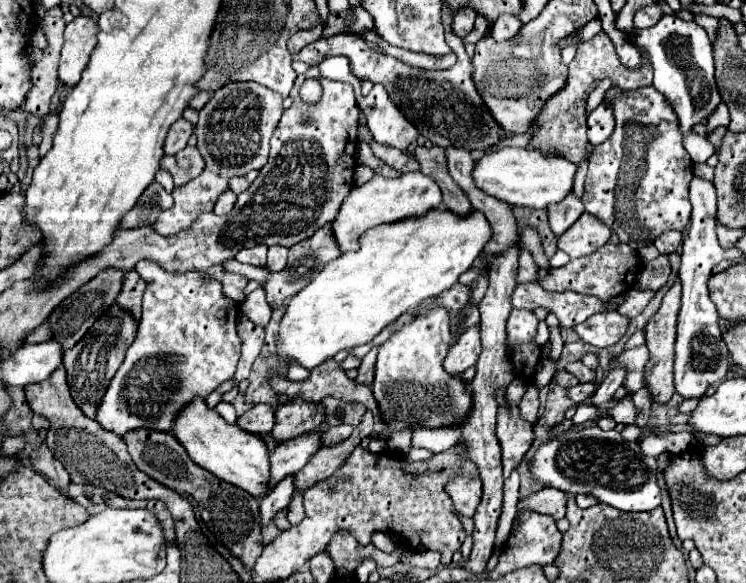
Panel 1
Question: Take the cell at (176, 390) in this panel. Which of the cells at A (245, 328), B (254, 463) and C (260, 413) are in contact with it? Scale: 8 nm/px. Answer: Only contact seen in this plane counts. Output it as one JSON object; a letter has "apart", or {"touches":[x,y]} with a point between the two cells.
{"A":{"touches":[240,355]},"B":{"touches":[182,407]},"C":"apart"}

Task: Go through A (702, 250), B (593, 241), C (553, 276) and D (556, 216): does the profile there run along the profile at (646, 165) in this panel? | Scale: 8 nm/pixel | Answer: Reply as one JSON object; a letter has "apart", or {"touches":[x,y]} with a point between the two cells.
{"A":{"touches":[690,201]},"B":{"touches":[599,219]},"C":{"touches":[624,242]},"D":{"touches":[583,203]}}

